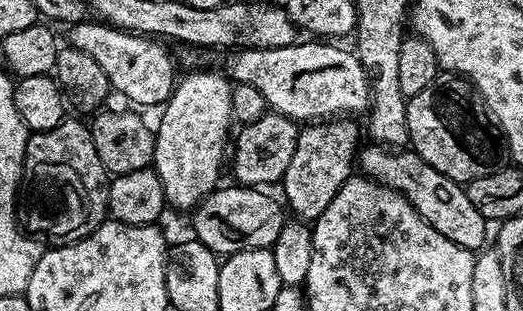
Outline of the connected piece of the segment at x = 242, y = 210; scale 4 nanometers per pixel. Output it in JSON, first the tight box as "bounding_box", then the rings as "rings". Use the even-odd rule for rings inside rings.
{"bounding_box":[190,183,285,255],"rings":[[[231,183],[228,189],[216,187],[204,201],[200,201],[190,214],[195,228],[194,240],[209,247],[216,255],[230,255],[246,249],[271,249],[281,234],[285,222],[285,209],[270,197],[270,192],[259,187]]]}

